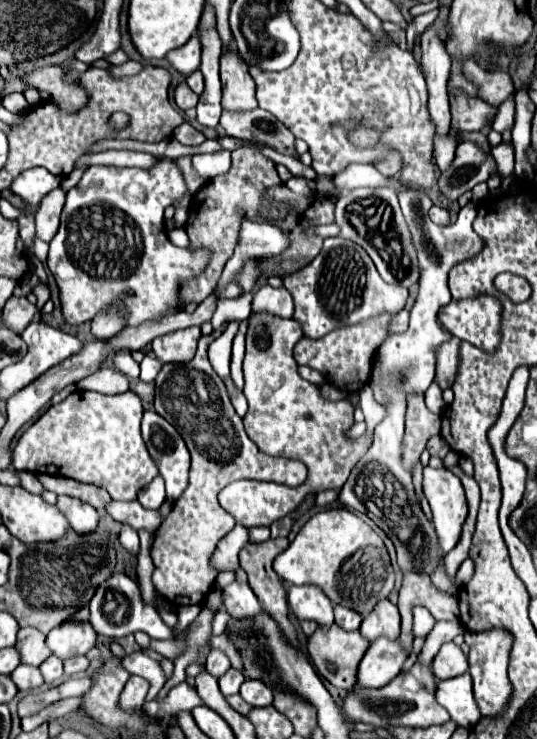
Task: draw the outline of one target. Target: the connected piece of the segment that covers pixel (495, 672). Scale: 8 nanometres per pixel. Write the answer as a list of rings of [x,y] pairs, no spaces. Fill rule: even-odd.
[[[488,629],[488,631],[478,631],[478,633],[464,633],[464,641],[470,645],[468,653],[468,665],[470,665],[470,675],[474,683],[474,699],[478,703],[478,709],[482,717],[498,717],[504,713],[512,699],[512,683],[506,675],[508,667],[508,657],[512,649],[512,635],[506,629]]]

